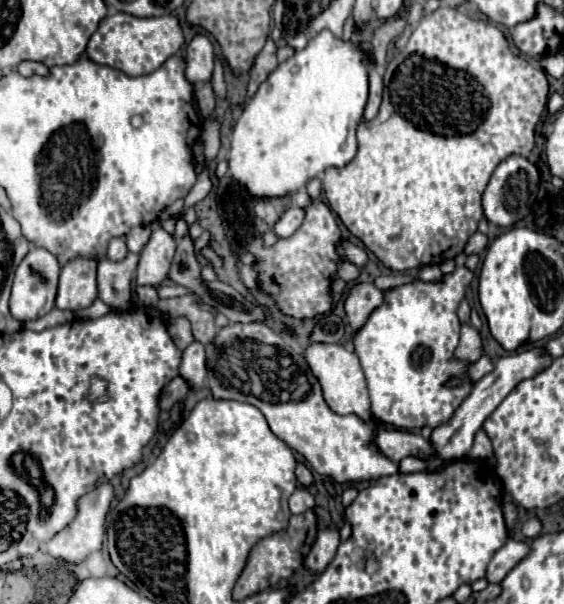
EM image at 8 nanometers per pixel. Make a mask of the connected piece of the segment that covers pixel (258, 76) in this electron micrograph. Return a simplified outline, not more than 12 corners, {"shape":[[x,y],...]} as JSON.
{"shape":[[268,39],[250,69],[246,97],[274,71],[274,41]]}

